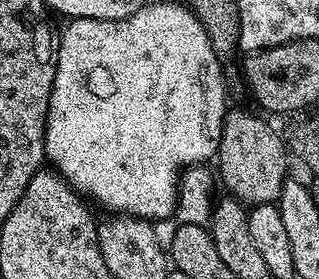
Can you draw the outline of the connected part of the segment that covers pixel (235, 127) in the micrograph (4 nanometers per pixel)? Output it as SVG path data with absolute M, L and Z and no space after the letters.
M229 110L224 117L222 125L222 137L220 138L220 149L218 160L220 159L220 171L218 167L218 179L224 182L224 187L229 196L240 200L245 205L255 205L258 203L276 203L280 198L284 188L284 180L289 178L288 159L290 151L286 146L286 139L279 135L264 118L255 110L252 111L232 111Z

